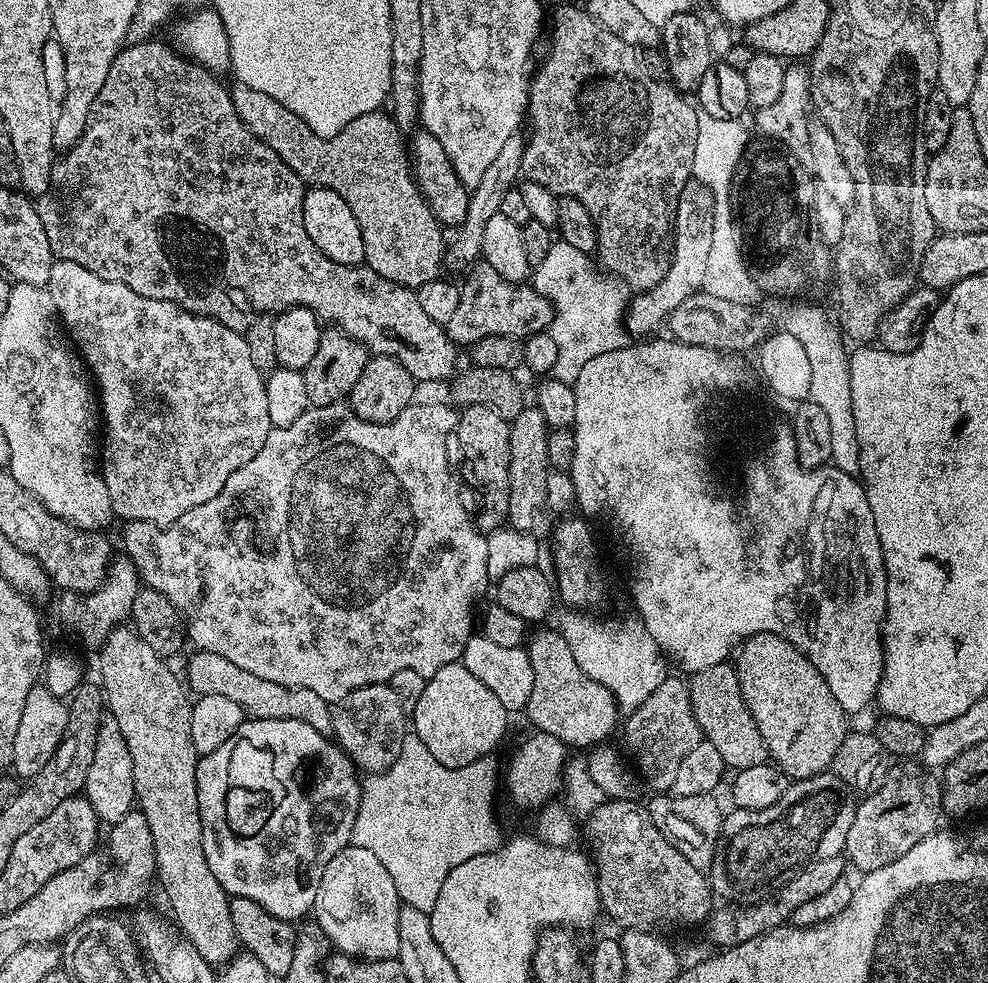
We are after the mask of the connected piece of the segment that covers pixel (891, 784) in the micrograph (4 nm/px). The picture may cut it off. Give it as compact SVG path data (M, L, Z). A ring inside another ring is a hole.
M900 762L889 767L882 786L867 793L857 803L856 817L850 822L850 834L846 834L843 855L847 863L863 874L882 870L902 858L902 854L918 846L941 827L942 790L935 771L924 767L920 762Z

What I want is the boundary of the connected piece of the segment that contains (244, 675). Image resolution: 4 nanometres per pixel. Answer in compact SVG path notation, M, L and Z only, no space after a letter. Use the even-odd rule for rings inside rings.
M199 650L193 653L188 660L186 684L197 697L222 694L222 698L230 698L230 702L238 702L238 706L242 706L245 714L257 720L301 720L314 726L314 730L319 732L325 734L332 732L332 708L328 701L318 698L314 690L282 686L282 682L266 682L266 678L258 678L258 674L238 670L238 666L222 658L222 654Z

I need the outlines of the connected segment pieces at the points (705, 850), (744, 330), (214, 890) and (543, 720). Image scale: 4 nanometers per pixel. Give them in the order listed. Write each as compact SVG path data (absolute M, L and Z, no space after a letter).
M656 794L651 797L652 801L647 801L646 807L650 818L653 819L654 825L670 840L678 852L683 855L702 873L711 873L712 863L716 857L716 849L722 840L722 829L724 827L725 813L720 812L720 804L715 799L715 795L707 796L673 796L671 794Z
M698 291L678 310L674 310L666 321L667 335L679 344L693 344L715 352L737 354L759 349L761 342L773 331L772 320L764 312L755 312L752 304L730 302L706 291Z
M117 626L113 628L112 633L100 645L98 655L100 655L100 677L98 677L98 683L104 689L104 699L106 701L107 711L110 713L110 718L114 722L118 722L118 730L122 730L122 738L126 738L126 750L130 750L130 762L134 770L136 804L138 805L139 811L146 814L146 822L150 822L150 834L154 834L156 875L158 877L159 887L160 884L164 887L164 896L168 899L168 904L172 907L173 914L176 915L176 918L174 917L174 924L180 930L183 937L197 948L198 954L202 956L206 963L211 966L231 965L238 955L238 941L236 931L234 930L234 922L230 918L230 897L225 892L224 887L218 882L218 878L214 878L214 870L210 870L210 862L206 862L206 850L202 850L202 818L198 810L198 782L196 781L198 757L192 745L192 739L190 738L190 718L192 717L193 701L191 699L188 700L188 696L190 697L189 689L182 683L181 677L179 680L164 665L167 664L165 657L158 655L154 650L150 650L150 646L146 646L146 642L142 642L142 638L136 633L136 629L131 626Z
M541 627L536 637L533 635L527 641L528 657L530 664L534 670L534 690L530 690L530 698L528 699L528 707L526 716L532 719L532 728L537 732L545 732L554 738L558 738L569 749L586 750L593 746L600 746L605 743L604 740L612 731L617 731L618 720L616 724L616 712L618 713L618 705L616 699L613 698L611 690L606 686L602 686L602 682L594 682L594 678L590 678L582 670L582 666L574 660L570 646L567 645L566 638L560 630L554 630Z

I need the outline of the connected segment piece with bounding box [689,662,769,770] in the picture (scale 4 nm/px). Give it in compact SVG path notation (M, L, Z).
M725 662L698 671L689 679L691 706L701 735L717 747L729 769L739 770L746 766L758 766L769 759L768 748L762 734L746 706L742 696L742 686L738 684L738 674L731 663Z

